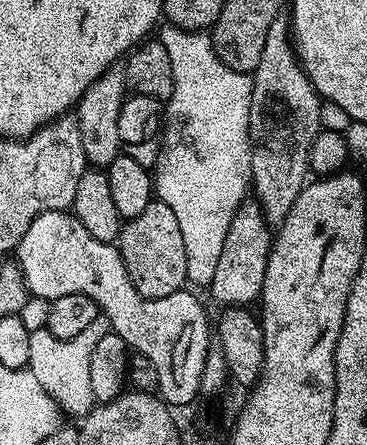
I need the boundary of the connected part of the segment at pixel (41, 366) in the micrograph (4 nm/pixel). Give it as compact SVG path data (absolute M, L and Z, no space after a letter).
M100 313L96 321L88 325L88 329L84 329L77 337L71 339L52 337L52 333L45 329L31 331L28 345L28 357L30 358L28 370L36 377L36 381L40 381L40 385L44 385L44 393L48 393L52 401L56 401L59 412L66 414L67 411L70 415L85 417L94 410L96 400L92 393L88 361L92 361L92 349L96 341L107 335L110 330L111 326L106 316Z

